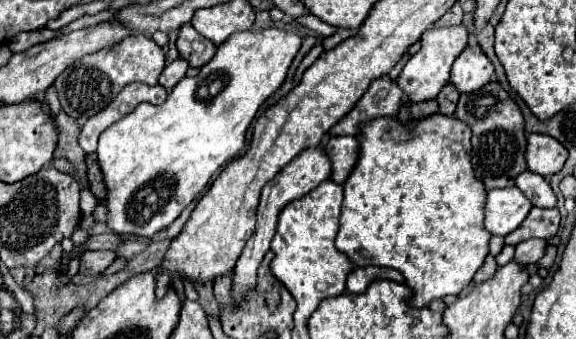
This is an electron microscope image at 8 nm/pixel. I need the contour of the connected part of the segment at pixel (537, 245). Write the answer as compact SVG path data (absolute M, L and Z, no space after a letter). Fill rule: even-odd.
M533 238L533 240L523 240L521 244L515 246L515 260L523 266L527 264L535 264L543 258L547 248L547 240L541 238Z

